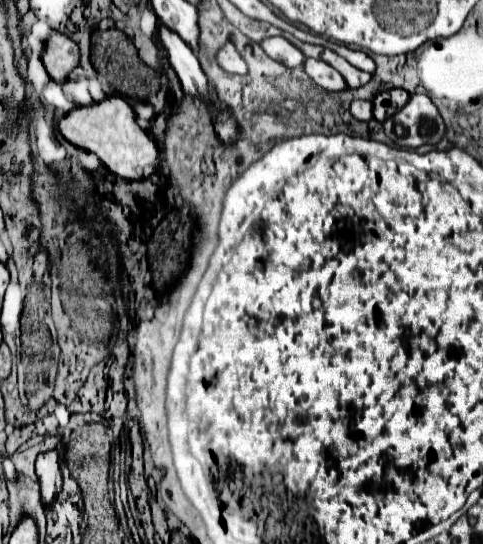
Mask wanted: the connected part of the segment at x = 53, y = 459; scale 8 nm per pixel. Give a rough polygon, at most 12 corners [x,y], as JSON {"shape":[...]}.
{"shape":[[61,445],[41,453],[35,473],[41,505],[49,509],[61,489]]}

